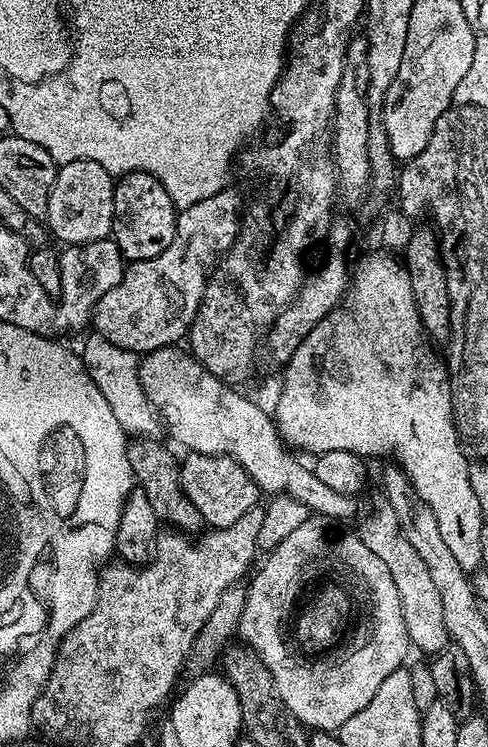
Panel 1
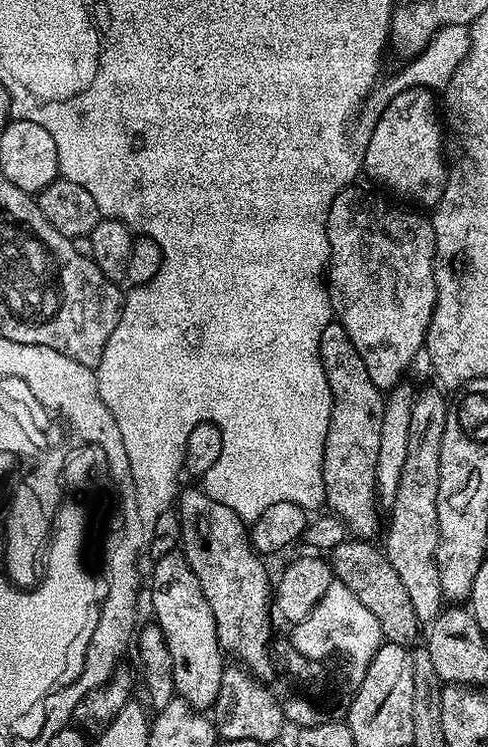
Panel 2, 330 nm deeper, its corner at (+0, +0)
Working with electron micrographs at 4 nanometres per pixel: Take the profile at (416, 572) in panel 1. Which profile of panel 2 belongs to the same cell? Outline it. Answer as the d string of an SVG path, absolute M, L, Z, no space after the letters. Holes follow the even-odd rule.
M339 322L330 323L326 326L326 330L322 330L320 357L322 366L326 370L326 382L330 382L332 391L330 426L324 443L324 499L327 507L332 507L329 509L347 524L349 533L353 537L371 541L372 535L376 531L379 533L382 528L379 512L381 509L378 507L376 494L376 471L378 470L378 438L386 396L381 388L374 386L374 382L370 382L370 373L366 371L362 358L358 358L358 350L354 350L354 342L350 342L350 334L346 334L346 330Z

